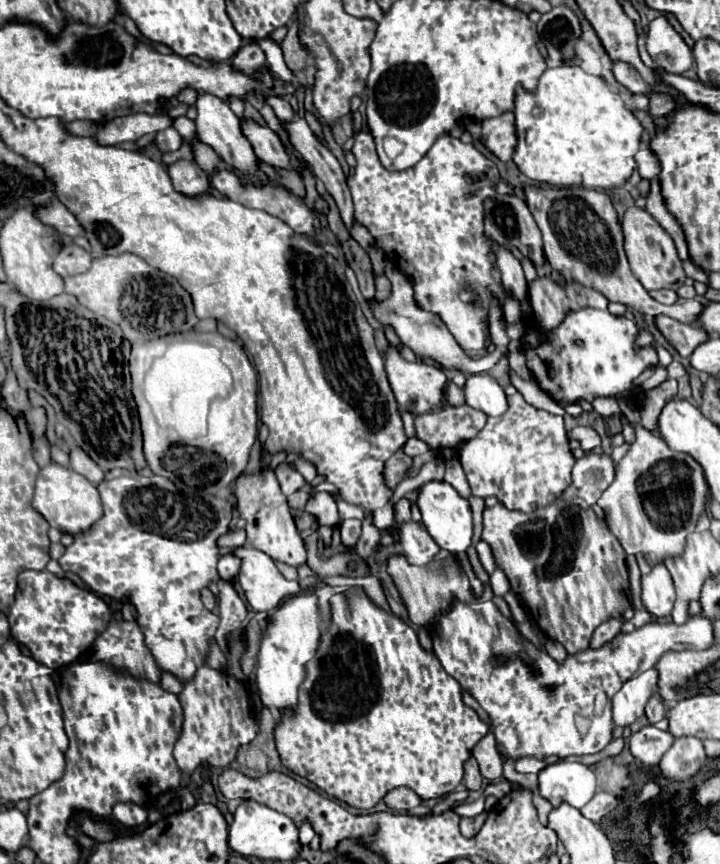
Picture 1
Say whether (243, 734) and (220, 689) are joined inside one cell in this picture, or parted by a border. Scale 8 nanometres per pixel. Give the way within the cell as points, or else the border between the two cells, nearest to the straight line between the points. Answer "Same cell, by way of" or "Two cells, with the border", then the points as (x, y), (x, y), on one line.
Same cell, by way of (233, 713)

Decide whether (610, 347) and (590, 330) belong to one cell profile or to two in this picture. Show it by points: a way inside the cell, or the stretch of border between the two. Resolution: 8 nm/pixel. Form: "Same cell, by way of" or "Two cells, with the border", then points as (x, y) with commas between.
Same cell, by way of (604, 333)

